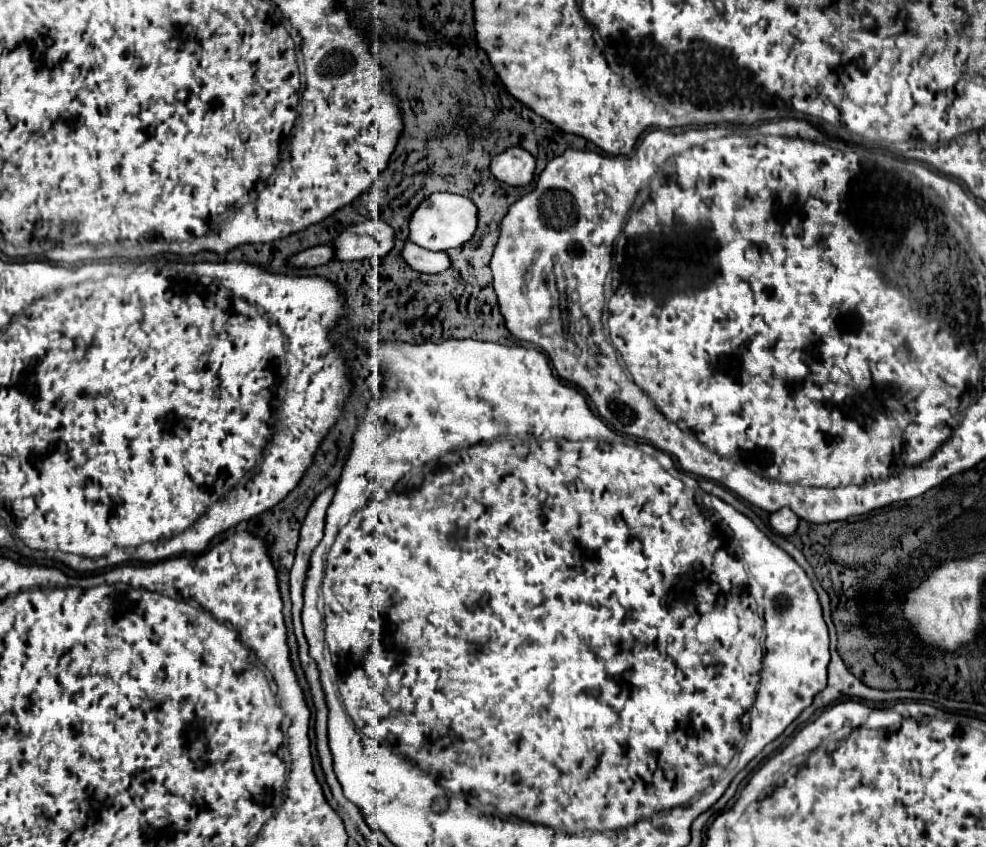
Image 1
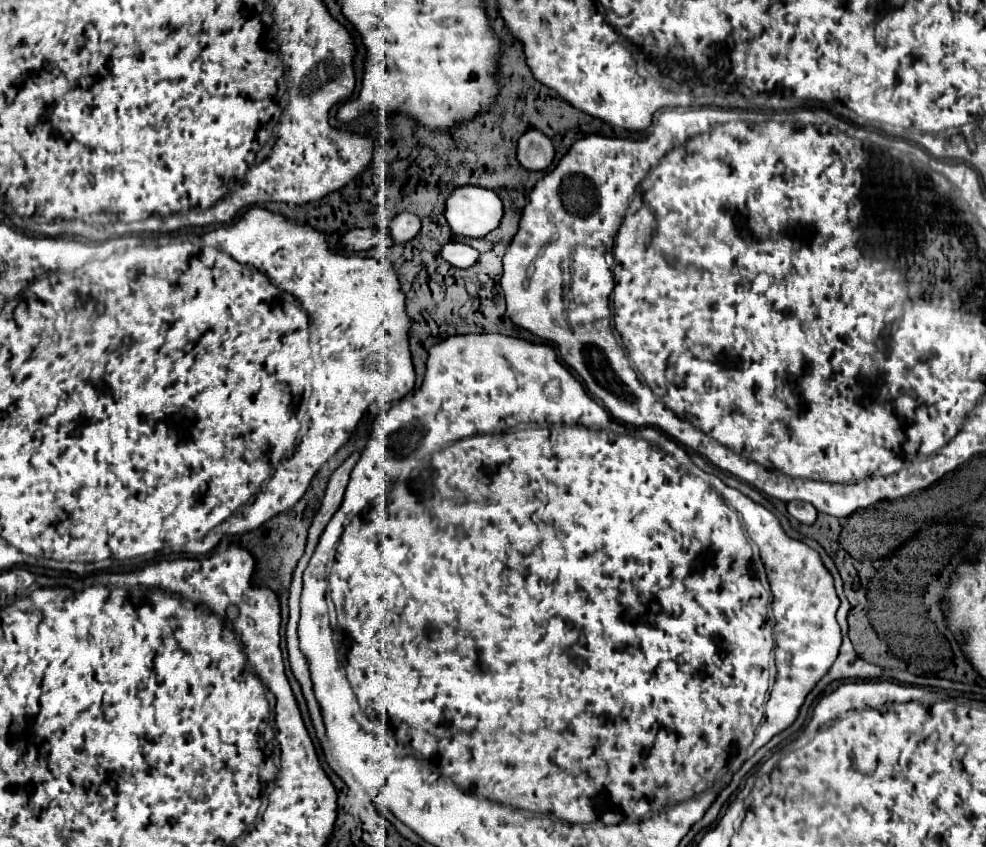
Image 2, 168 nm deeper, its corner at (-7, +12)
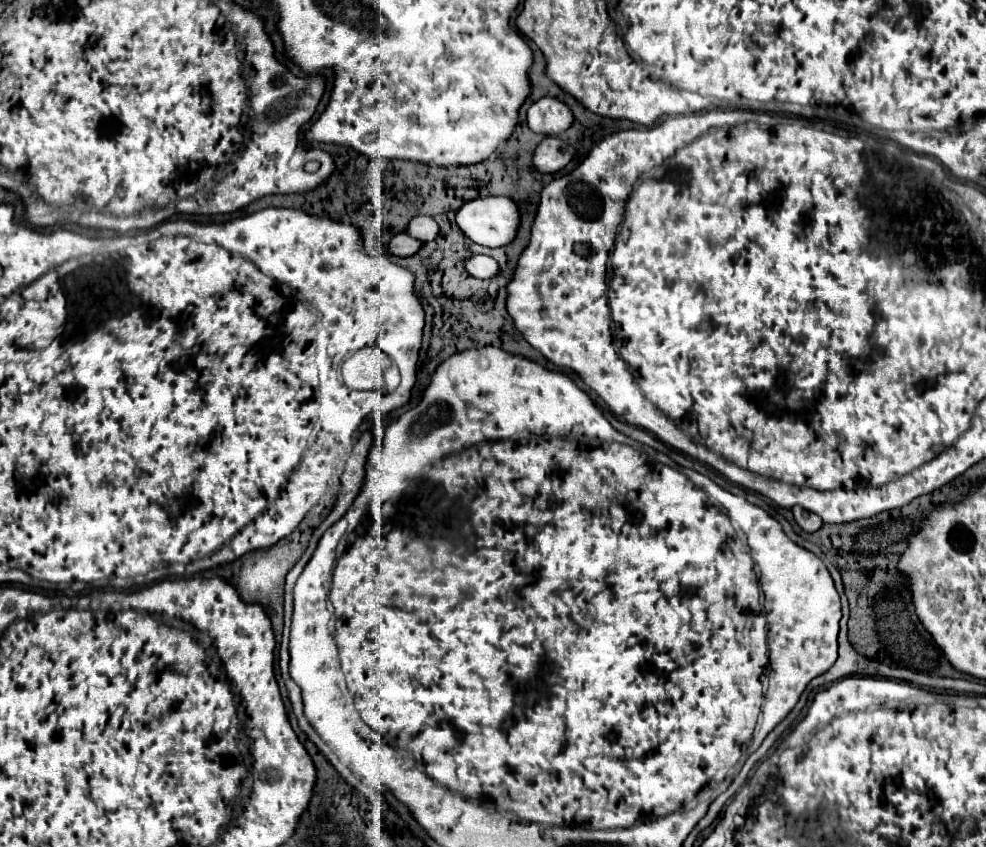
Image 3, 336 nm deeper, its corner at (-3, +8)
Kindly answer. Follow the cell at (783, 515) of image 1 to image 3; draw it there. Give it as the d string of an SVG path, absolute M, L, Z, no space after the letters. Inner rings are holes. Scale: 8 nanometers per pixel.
M798 505L792 507L792 513L794 513L794 521L796 521L806 533L814 533L814 531L818 531L818 529L822 527L822 521L820 521L818 515L814 515L814 513L798 507Z

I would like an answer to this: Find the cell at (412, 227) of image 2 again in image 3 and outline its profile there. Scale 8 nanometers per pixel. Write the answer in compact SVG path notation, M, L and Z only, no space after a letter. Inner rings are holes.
M416 215L410 219L408 227L406 227L406 235L426 243L426 241L432 241L432 237L436 237L438 233L438 225L432 217L424 217L424 215Z

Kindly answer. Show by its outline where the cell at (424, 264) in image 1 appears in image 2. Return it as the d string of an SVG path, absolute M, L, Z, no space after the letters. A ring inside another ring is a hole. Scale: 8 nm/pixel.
M446 243L442 247L440 255L448 263L452 263L454 267L460 267L460 269L468 269L468 267L476 265L476 261L478 261L476 249L472 249L470 245L464 245L464 243Z

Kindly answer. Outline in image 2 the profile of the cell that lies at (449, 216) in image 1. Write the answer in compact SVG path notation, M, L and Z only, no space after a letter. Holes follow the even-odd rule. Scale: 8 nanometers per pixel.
M466 185L448 195L444 215L454 233L466 237L484 237L496 229L496 225L500 225L504 207L494 191Z

